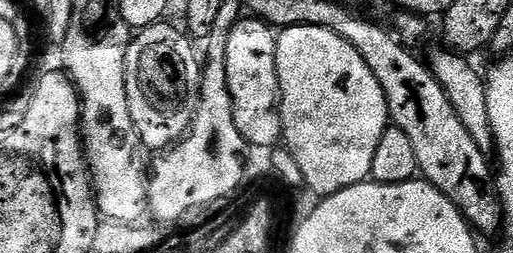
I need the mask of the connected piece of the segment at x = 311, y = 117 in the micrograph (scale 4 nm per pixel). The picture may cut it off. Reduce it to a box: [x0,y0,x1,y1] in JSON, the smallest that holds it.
[277,26,391,196]

